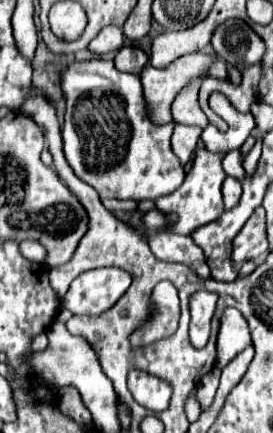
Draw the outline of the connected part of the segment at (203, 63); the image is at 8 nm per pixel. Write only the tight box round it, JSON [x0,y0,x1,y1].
[141,52,211,124]

